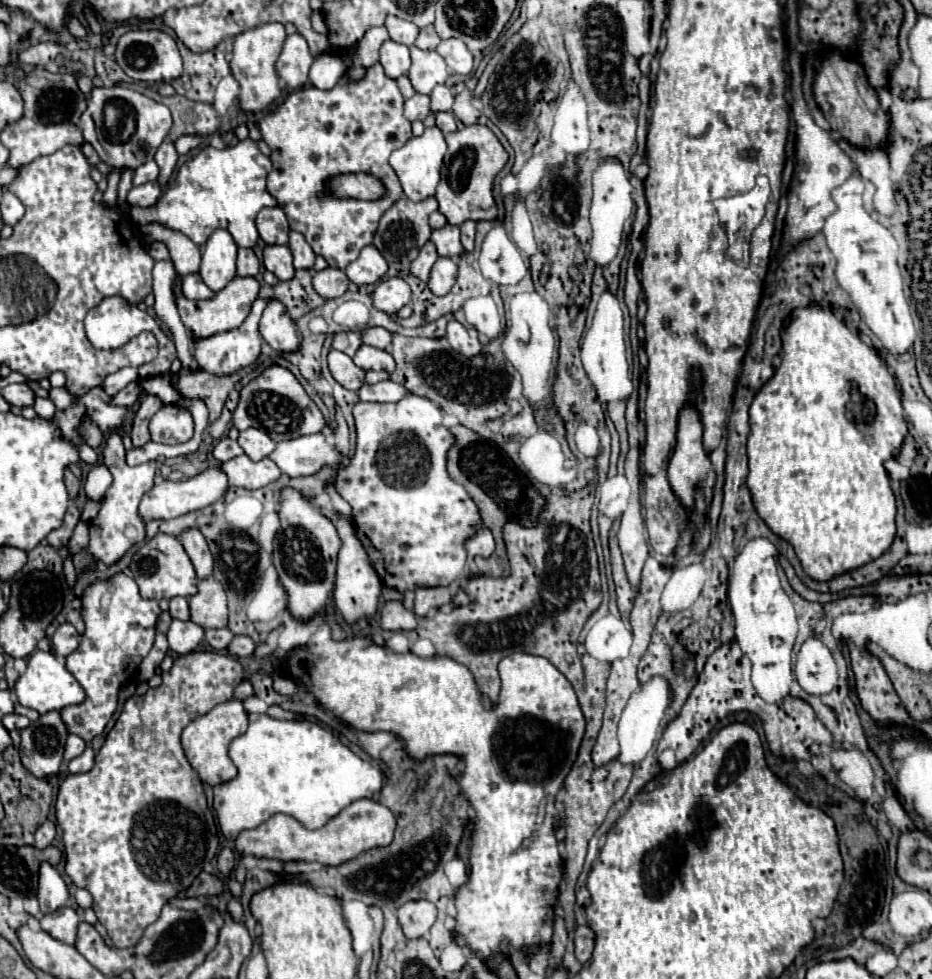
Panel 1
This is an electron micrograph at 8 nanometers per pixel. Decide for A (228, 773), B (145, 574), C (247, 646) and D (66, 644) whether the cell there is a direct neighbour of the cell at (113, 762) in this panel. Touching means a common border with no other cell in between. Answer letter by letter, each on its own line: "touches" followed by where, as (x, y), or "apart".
A: touches (183, 730)
B: apart
C: touches (231, 654)
D: apart

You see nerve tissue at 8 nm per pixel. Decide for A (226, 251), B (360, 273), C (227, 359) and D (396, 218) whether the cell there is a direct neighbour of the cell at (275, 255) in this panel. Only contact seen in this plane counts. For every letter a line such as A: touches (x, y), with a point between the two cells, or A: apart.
A: apart
B: apart
C: apart
D: apart

